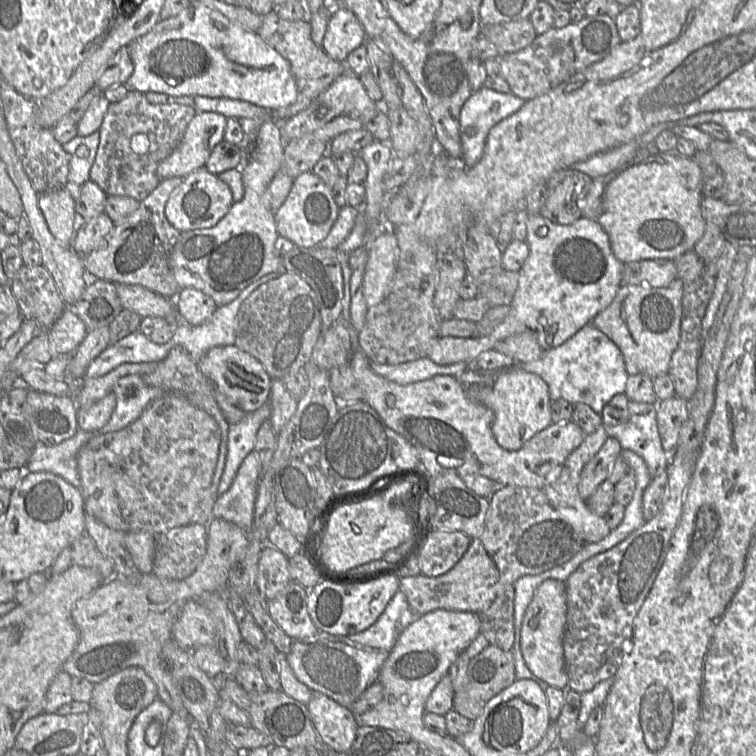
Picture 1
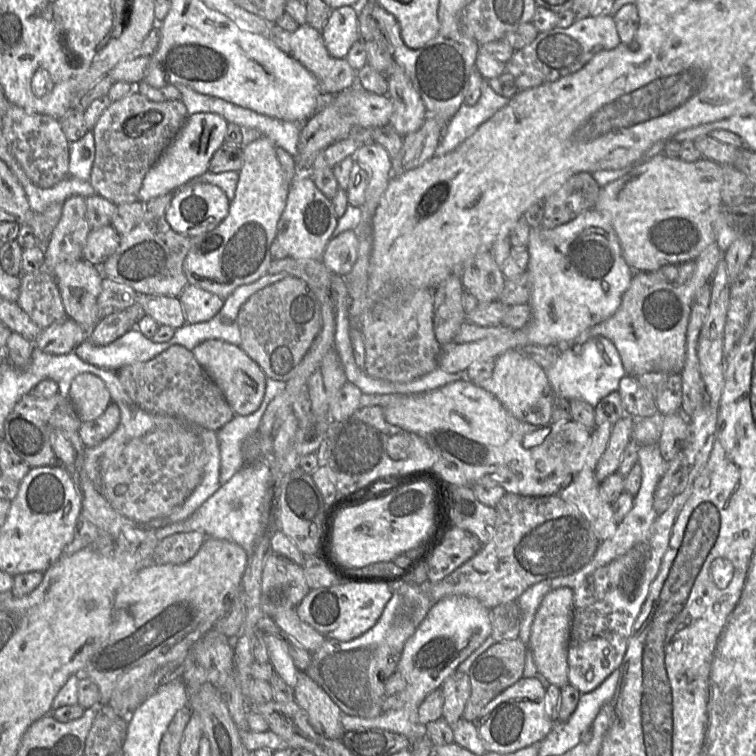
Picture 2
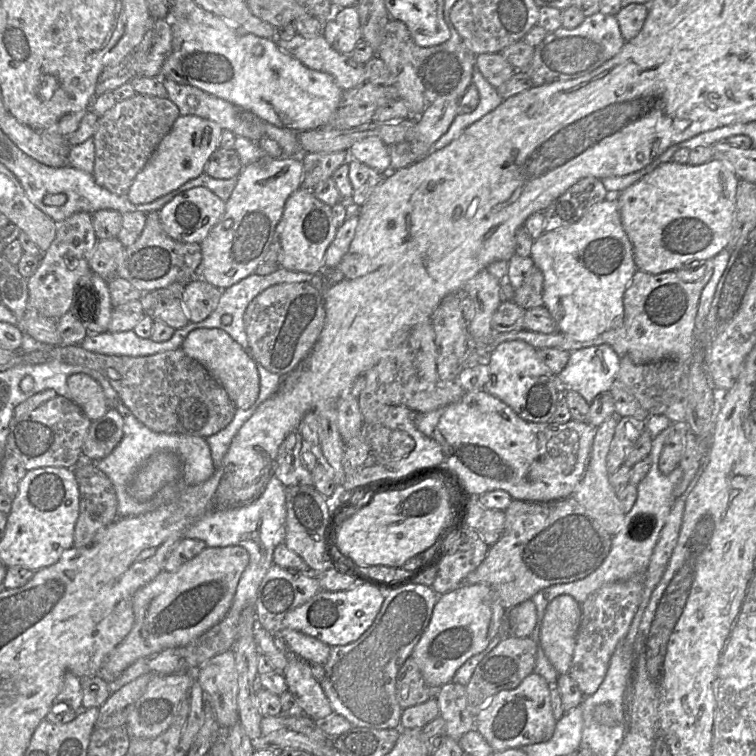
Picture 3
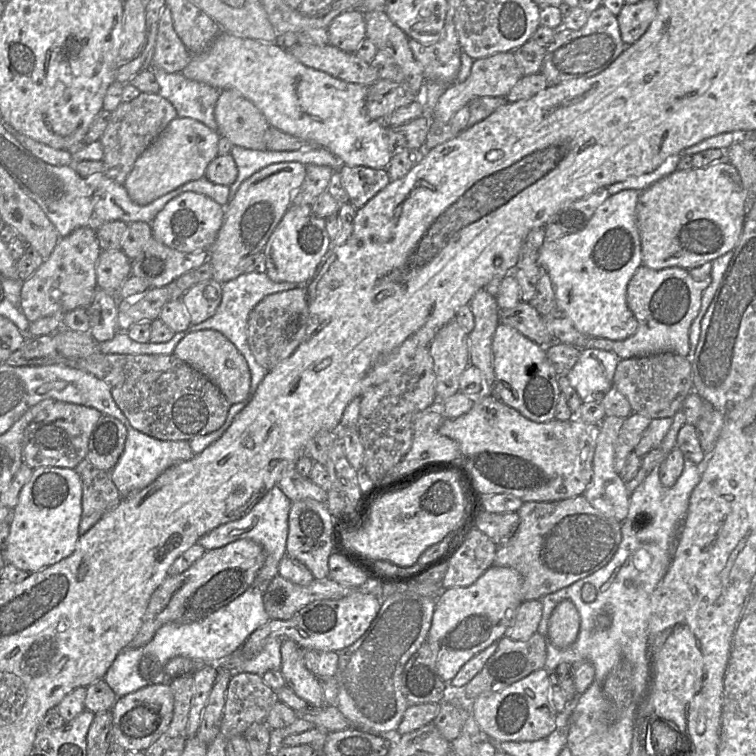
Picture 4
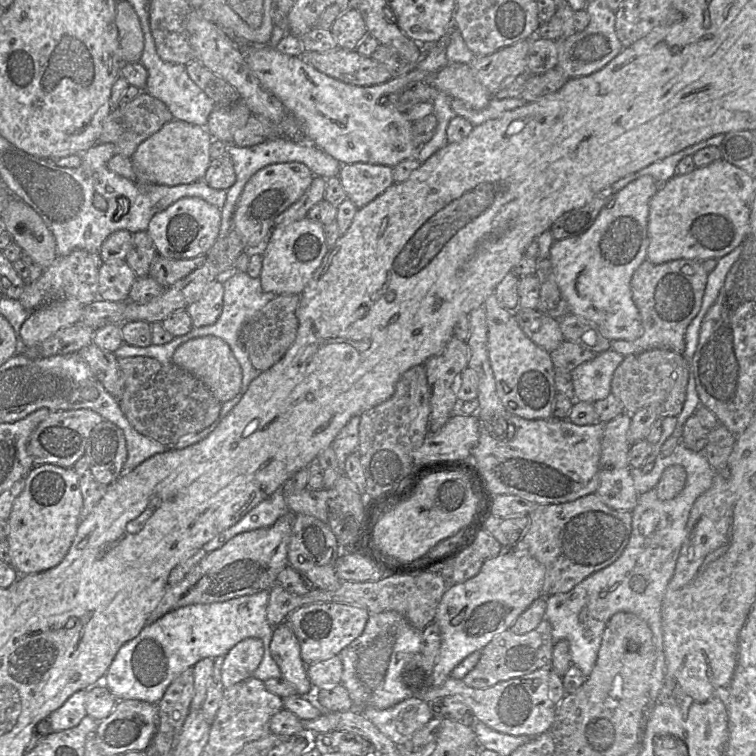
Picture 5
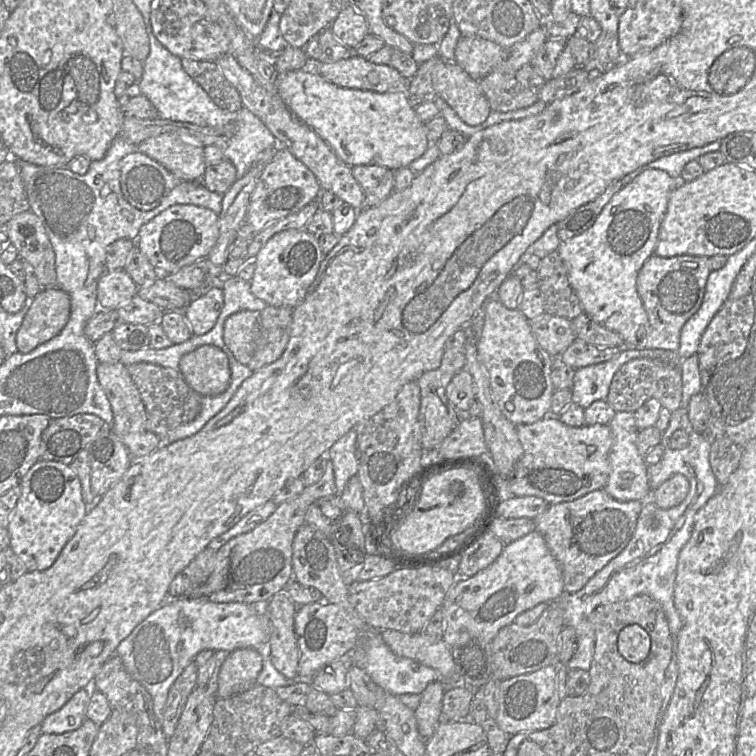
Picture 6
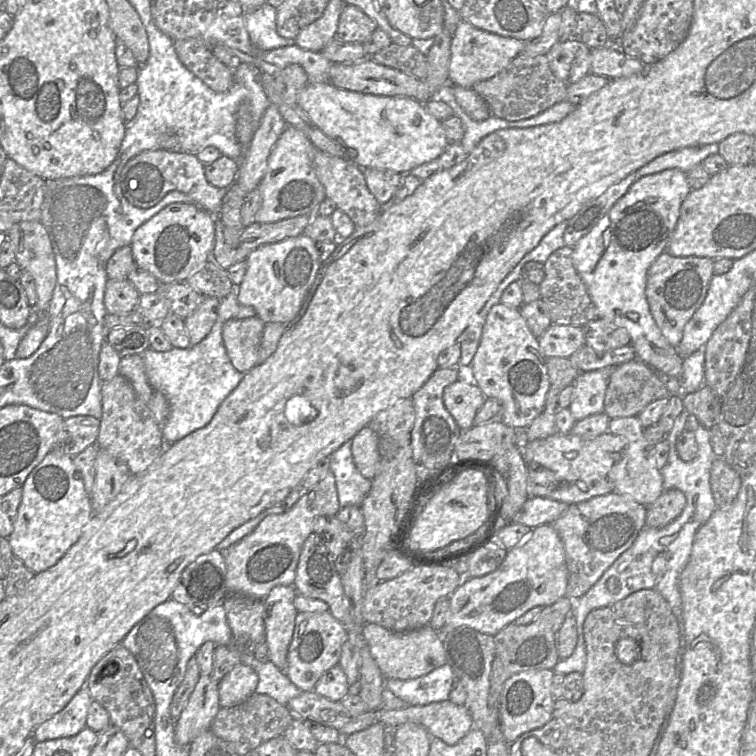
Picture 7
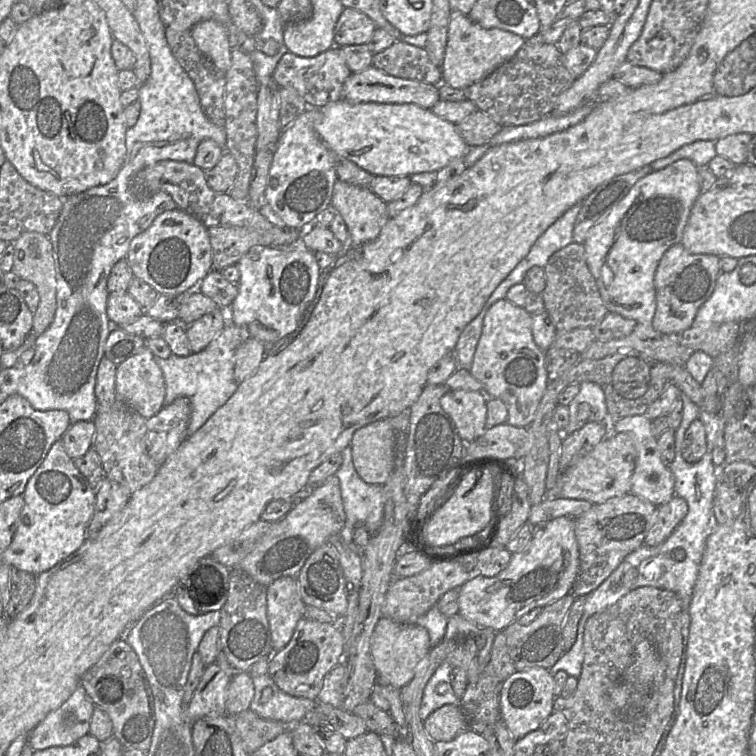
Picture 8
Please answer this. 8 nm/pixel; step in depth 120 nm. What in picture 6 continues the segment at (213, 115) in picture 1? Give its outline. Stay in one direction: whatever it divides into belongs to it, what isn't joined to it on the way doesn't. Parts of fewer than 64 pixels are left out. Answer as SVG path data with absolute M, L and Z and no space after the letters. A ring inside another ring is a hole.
M172 133L145 139L137 145L137 151L160 163L182 182L200 181L207 166L203 147Z

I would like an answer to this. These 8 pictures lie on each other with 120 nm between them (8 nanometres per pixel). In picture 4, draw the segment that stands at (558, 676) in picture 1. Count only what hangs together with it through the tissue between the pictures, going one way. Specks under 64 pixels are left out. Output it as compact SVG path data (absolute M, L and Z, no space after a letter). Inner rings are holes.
M570 600L561 601L552 612L547 639L555 647L565 649L572 645L580 630L580 616Z

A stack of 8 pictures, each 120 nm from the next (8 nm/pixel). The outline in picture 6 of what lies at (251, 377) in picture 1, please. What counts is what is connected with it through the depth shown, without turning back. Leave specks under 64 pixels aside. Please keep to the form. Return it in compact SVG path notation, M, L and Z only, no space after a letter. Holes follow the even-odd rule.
M203 345L183 355L179 372L190 388L201 396L223 393L231 379L227 355L213 345Z

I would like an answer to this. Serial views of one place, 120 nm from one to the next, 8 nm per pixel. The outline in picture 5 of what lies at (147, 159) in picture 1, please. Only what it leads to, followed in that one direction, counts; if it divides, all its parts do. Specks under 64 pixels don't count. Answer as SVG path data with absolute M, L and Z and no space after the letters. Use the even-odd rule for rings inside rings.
M142 91L121 108L124 131L115 143L116 154L132 158L138 146L173 119L167 105Z

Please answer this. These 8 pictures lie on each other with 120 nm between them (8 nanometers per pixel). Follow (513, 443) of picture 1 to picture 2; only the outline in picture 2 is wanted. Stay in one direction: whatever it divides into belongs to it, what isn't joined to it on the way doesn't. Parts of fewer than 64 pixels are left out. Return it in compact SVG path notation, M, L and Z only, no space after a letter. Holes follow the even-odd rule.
M518 349L507 350L498 356L492 376L473 383L493 394L515 418L537 426L551 423L552 406L556 396L546 372Z

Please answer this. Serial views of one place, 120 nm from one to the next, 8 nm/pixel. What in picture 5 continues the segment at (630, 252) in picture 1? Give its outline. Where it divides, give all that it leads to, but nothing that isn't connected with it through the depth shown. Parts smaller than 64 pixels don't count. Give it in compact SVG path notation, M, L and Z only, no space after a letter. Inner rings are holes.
M722 158L687 174L676 174L660 185L649 202L647 260L662 264L678 259L720 259L744 241L753 201L754 178Z

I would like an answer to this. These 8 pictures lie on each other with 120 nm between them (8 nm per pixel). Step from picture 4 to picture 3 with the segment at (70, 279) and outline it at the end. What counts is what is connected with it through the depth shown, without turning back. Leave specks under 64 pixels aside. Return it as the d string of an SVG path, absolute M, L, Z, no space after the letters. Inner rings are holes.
M77 212L60 222L55 239L43 252L36 272L27 280L28 309L54 320L69 312L79 286L85 284L92 272L89 263L97 242L90 213Z

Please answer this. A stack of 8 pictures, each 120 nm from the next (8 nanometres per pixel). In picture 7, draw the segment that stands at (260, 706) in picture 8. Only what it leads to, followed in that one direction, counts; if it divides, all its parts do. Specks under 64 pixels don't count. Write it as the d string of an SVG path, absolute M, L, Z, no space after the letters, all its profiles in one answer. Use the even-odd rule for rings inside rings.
M245 654L242 656L242 663L252 667L258 675L255 693L266 694L280 704L287 705L290 699L302 692L288 678L285 670L279 669L270 660L261 662L254 654Z

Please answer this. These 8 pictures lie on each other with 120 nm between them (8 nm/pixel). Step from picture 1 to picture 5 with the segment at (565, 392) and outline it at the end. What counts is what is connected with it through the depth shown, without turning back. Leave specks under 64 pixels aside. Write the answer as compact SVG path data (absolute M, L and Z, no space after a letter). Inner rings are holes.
M609 349L572 370L570 373L575 401L594 403L606 398L611 392L613 373L624 358L625 356Z

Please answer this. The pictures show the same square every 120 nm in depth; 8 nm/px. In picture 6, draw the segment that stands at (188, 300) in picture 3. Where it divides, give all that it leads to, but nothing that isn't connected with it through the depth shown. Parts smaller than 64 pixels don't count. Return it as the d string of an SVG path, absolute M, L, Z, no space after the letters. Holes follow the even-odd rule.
M211 286L195 296L183 310L192 335L200 336L209 332L216 324L224 303L220 287Z

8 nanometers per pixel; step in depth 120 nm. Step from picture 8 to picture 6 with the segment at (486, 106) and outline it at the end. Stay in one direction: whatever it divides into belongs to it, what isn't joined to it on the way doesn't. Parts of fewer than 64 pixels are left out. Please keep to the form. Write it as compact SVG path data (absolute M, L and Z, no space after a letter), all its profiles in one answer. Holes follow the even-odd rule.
M527 63L513 73L492 71L479 80L479 86L491 110L509 112L536 103L545 82L535 66Z

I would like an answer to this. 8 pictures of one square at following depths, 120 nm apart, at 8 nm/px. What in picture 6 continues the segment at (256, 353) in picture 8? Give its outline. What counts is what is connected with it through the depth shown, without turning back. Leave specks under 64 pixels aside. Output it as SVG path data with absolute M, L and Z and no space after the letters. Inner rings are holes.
M240 311L225 320L223 341L239 363L248 365L251 361L259 329L260 312L257 311Z

